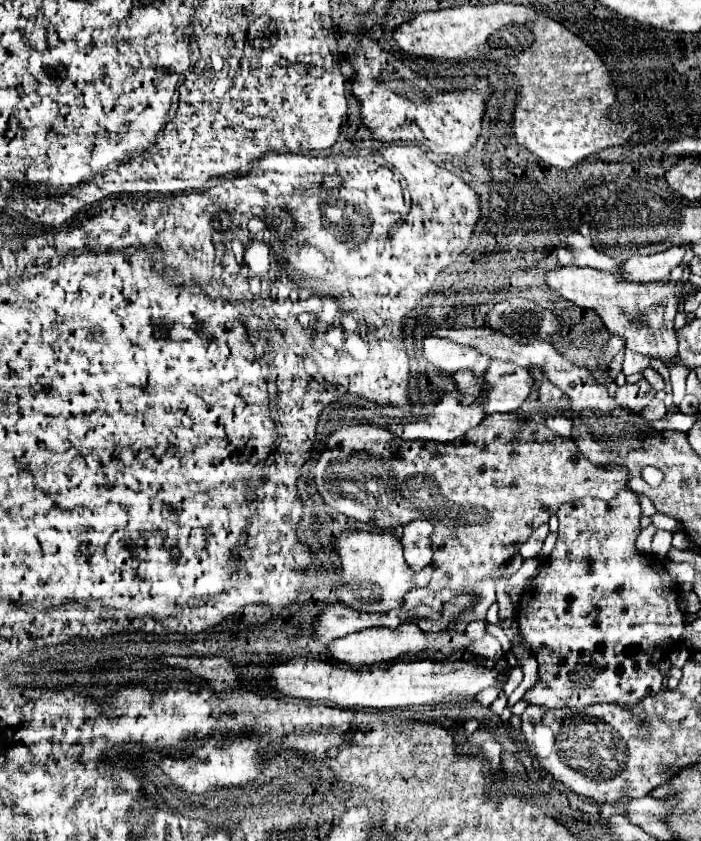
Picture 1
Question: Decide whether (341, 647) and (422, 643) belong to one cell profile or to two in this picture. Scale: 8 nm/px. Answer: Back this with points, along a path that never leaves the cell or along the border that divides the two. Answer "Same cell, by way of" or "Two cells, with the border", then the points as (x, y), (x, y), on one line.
Same cell, by way of (381, 640)

